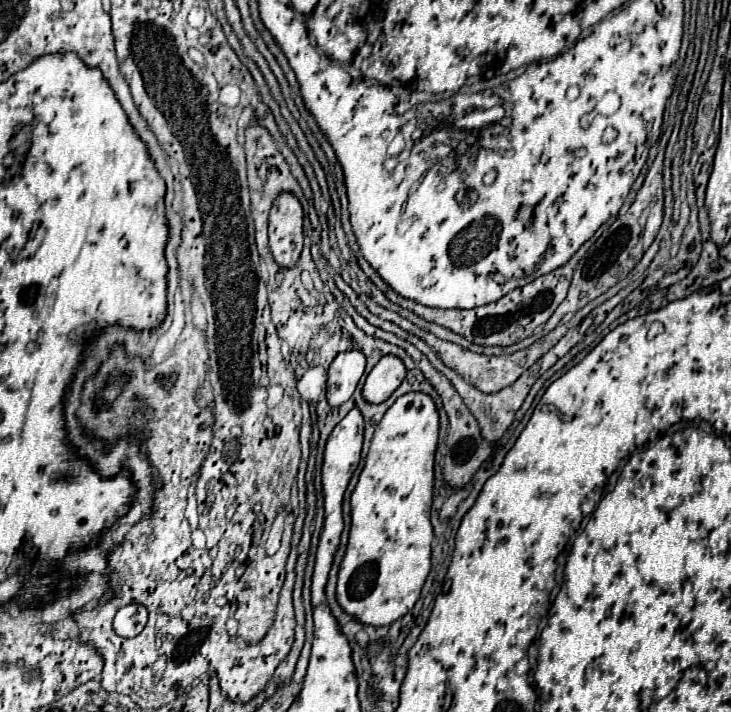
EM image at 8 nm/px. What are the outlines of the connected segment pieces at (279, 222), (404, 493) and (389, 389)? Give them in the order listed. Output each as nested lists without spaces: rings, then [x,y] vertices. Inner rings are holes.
[[[279,193],[269,211],[269,249],[273,259],[291,267],[303,249],[303,209],[293,193]]]
[[[421,391],[401,395],[375,427],[365,467],[351,495],[351,533],[337,581],[339,605],[367,625],[391,625],[417,603],[431,569],[433,527],[429,521],[433,501],[433,457],[437,449],[439,415],[433,399]]]
[[[385,355],[379,359],[379,363],[371,369],[367,375],[363,397],[369,403],[381,403],[385,401],[405,379],[405,365],[399,357]]]

